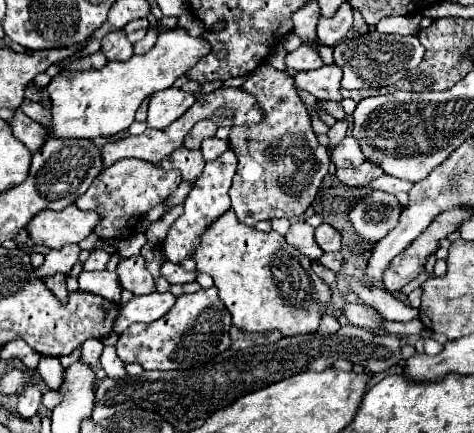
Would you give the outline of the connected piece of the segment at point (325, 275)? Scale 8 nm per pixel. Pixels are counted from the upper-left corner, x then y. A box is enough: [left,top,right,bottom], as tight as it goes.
[312,261,336,285]

